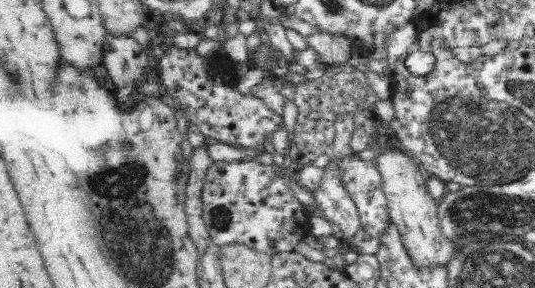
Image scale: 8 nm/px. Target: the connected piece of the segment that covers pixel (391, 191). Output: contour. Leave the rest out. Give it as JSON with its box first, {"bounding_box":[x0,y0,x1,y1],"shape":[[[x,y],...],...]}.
{"bounding_box":[377,140,457,269],"shape":[[[395,140],[387,144],[383,154],[377,158],[378,169],[382,174],[383,188],[388,198],[391,219],[398,229],[406,254],[411,262],[419,269],[448,268],[457,253],[451,242],[448,242],[438,228],[437,199],[427,191],[425,184],[426,173],[419,164],[408,155]]]}

